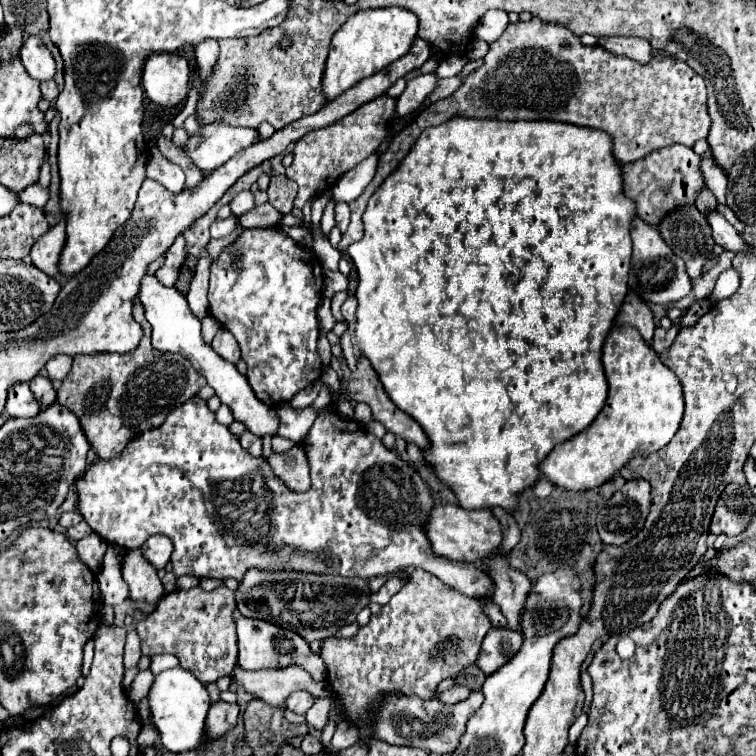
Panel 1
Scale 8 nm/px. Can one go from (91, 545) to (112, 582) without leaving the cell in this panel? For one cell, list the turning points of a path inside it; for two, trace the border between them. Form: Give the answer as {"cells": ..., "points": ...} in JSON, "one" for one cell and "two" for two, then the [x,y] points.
{"cells":"two","points":[[97,577],[99,571],[101,571],[102,562],[105,553],[107,552],[108,543]]}

